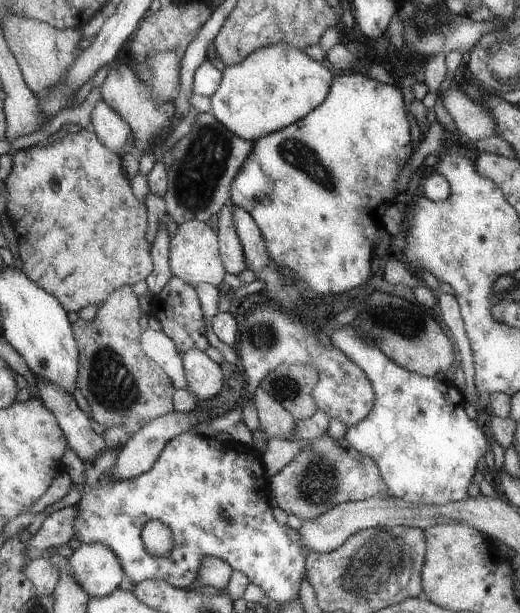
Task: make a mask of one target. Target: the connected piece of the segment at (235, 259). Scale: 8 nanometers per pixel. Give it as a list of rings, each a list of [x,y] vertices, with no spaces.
[[[225,205],[216,215],[219,235],[219,250],[225,264],[226,273],[240,275],[248,268],[243,245],[232,223],[231,211]]]

